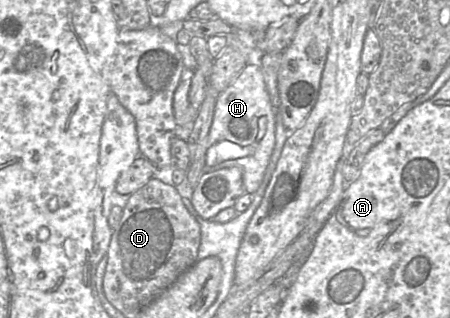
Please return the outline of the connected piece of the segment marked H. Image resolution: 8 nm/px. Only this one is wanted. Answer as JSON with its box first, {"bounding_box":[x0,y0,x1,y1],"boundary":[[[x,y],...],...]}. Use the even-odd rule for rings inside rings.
{"bounding_box":[202,61,276,194],"boundary":[[[258,61],[249,62],[235,80],[218,94],[210,132],[202,145],[203,174],[222,168],[237,166],[242,170],[246,193],[253,194],[260,187],[275,145],[276,111],[267,92]],[[230,141],[240,146],[236,157],[219,162],[216,145]]]}

